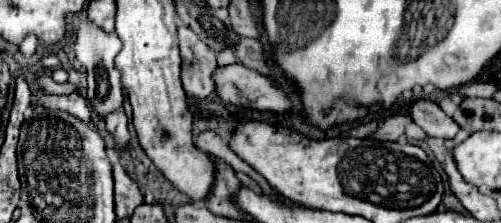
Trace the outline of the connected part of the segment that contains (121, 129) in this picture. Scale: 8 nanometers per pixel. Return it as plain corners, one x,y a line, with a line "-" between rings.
120,109
118,113
112,113
108,119
106,119
106,129
108,133
114,137
114,143
116,143
116,151
122,153
124,149
128,149
128,141
130,141
130,133
128,133
128,119
124,115
124,109

